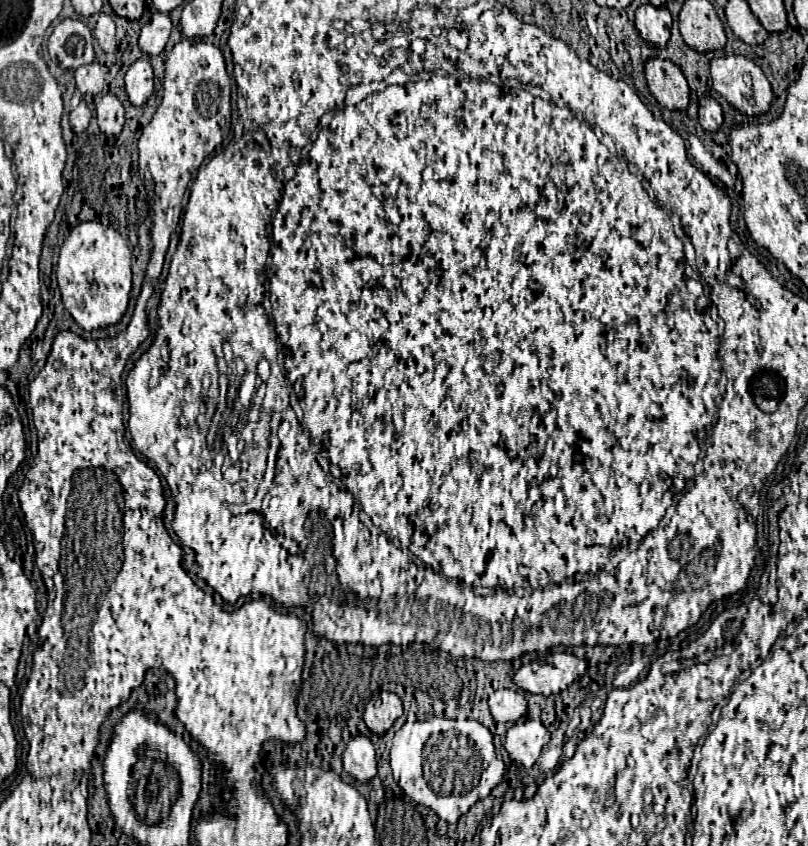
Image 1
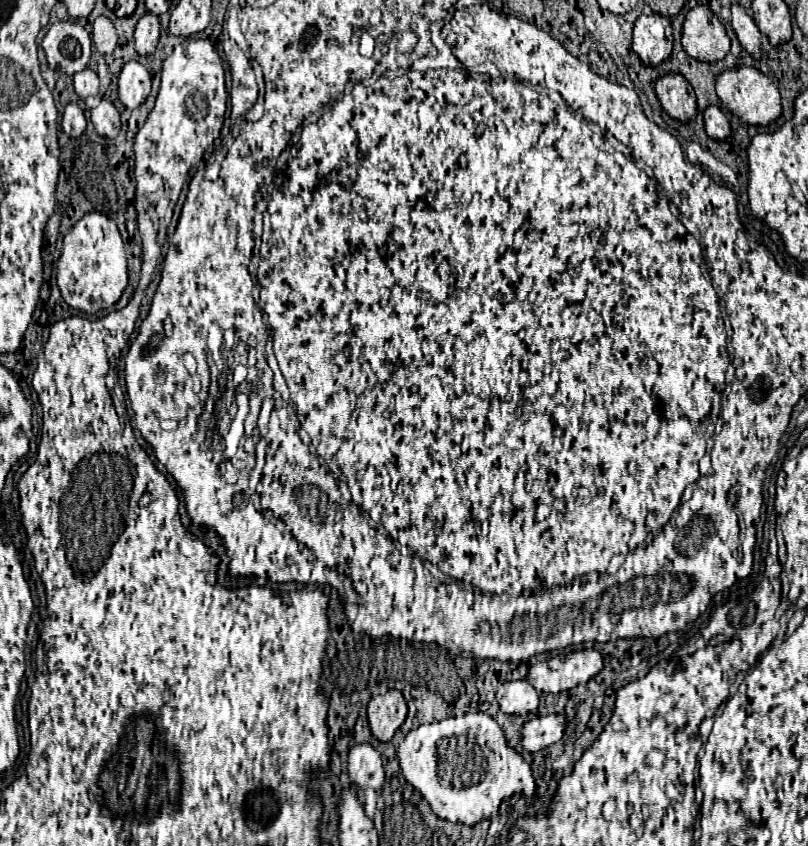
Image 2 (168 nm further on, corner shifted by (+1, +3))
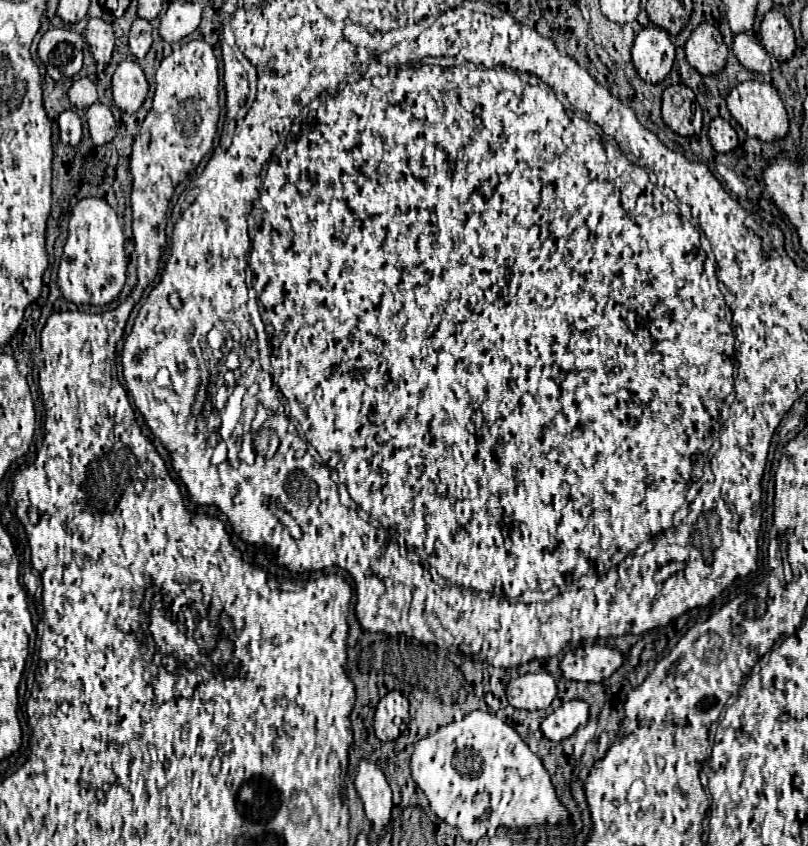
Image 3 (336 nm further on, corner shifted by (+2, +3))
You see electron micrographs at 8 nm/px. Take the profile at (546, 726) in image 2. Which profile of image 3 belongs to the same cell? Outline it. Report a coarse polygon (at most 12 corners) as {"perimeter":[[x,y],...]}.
{"perimeter":[[573,699],[557,707],[541,731],[563,741],[589,719],[589,703]]}

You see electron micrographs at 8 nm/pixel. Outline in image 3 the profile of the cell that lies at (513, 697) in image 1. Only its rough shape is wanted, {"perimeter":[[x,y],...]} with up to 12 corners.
{"perimeter":[[527,673],[506,687],[517,709],[547,709],[557,695],[551,673]]}

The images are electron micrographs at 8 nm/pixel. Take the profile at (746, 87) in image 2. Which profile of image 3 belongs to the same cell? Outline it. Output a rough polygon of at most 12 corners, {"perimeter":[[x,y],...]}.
{"perimeter":[[745,81],[727,109],[747,135],[773,143],[789,133],[777,89]]}

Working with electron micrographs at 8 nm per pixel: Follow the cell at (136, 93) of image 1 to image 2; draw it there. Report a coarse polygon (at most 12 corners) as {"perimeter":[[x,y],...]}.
{"perimeter":[[130,61],[118,77],[118,95],[136,109],[150,95],[150,73]]}

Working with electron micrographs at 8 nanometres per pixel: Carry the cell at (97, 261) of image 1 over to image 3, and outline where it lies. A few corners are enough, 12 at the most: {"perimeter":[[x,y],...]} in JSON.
{"perimeter":[[81,199],[69,219],[59,287],[107,305],[125,285],[125,237],[113,207]]}

